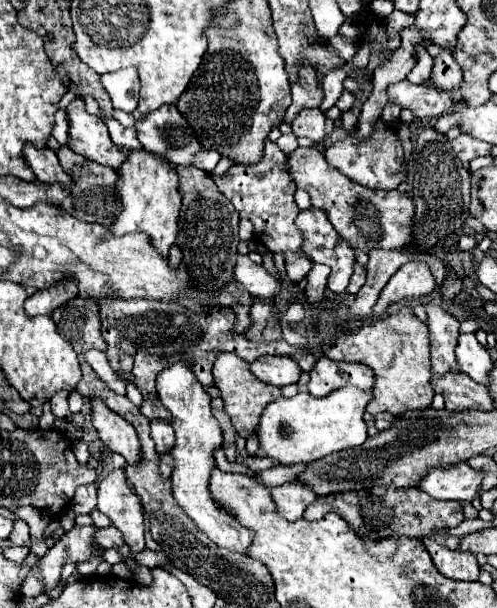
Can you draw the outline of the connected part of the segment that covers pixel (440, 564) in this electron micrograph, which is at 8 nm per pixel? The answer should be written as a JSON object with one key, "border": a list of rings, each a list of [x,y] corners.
{"border":[[[432,537],[422,539],[422,545],[426,547],[426,551],[430,553],[436,569],[444,577],[456,579],[456,581],[478,581],[480,565],[478,565],[478,561],[476,561],[474,555],[440,547],[440,545],[434,543]]]}

